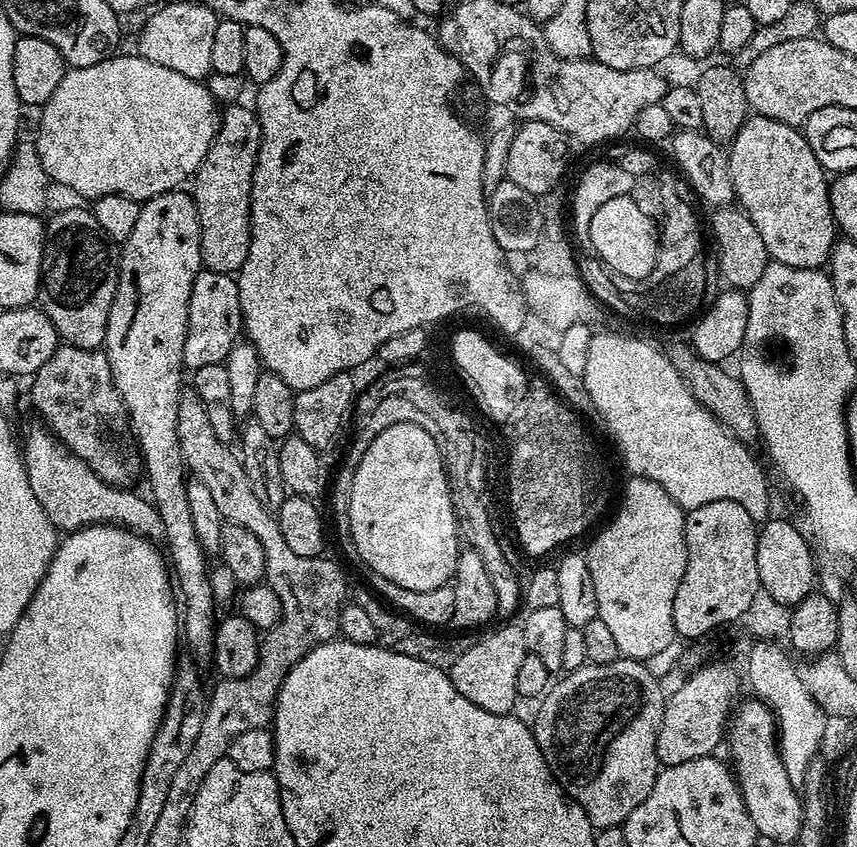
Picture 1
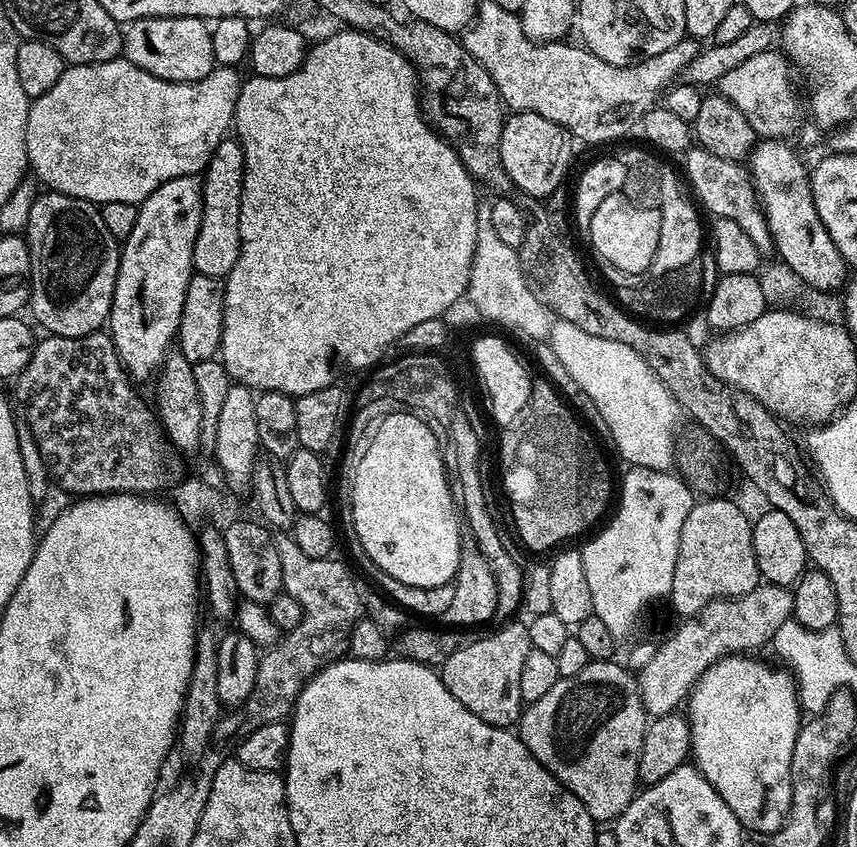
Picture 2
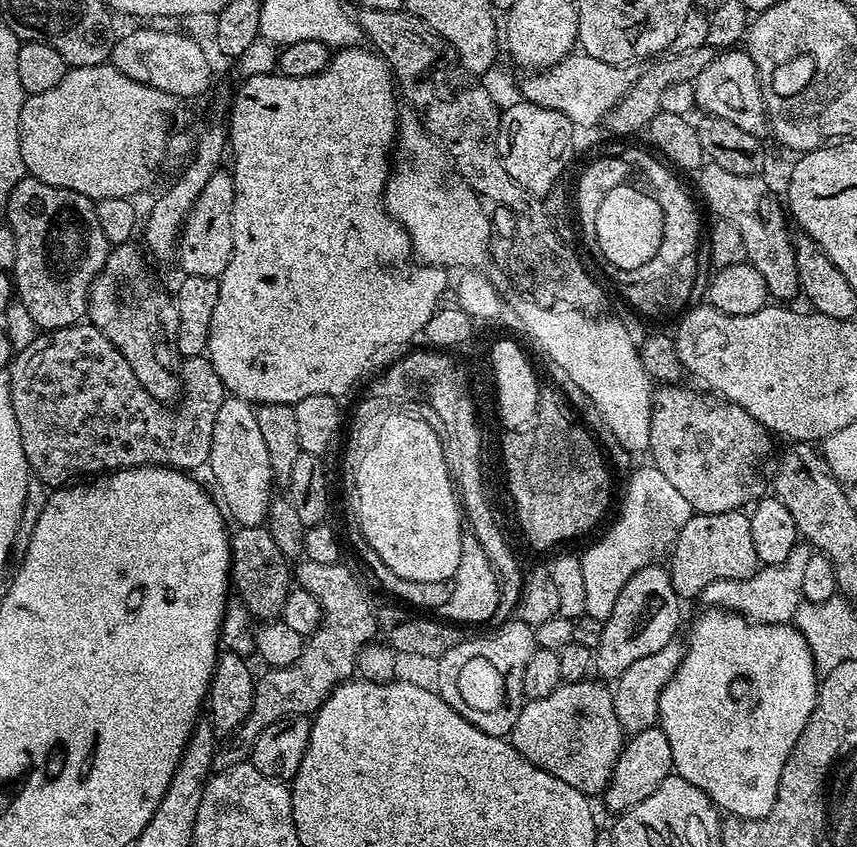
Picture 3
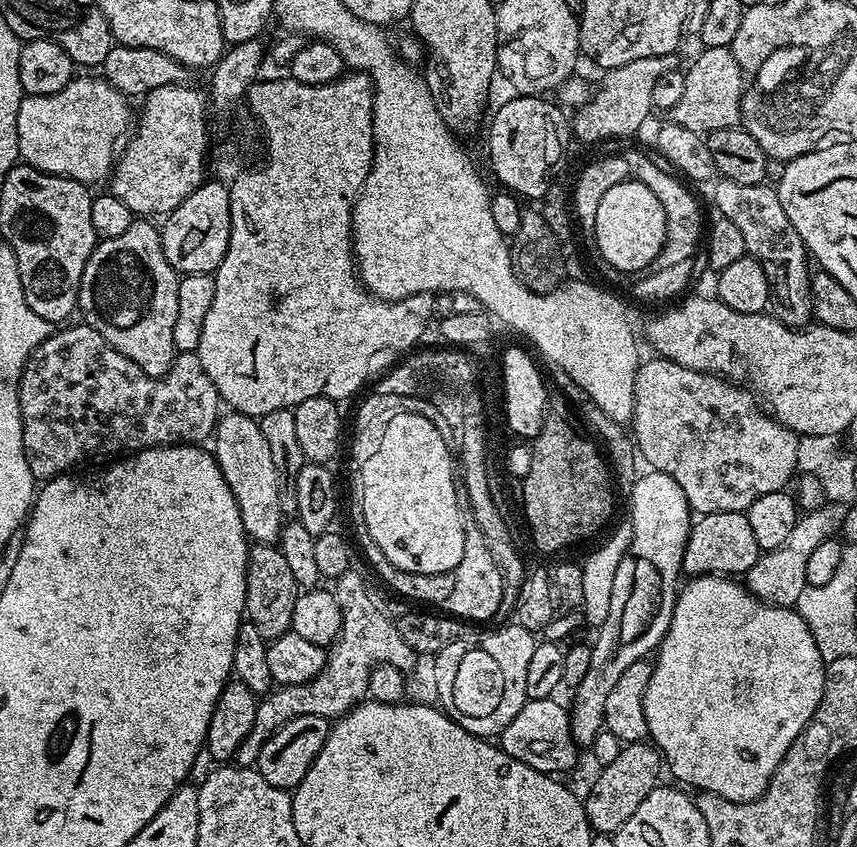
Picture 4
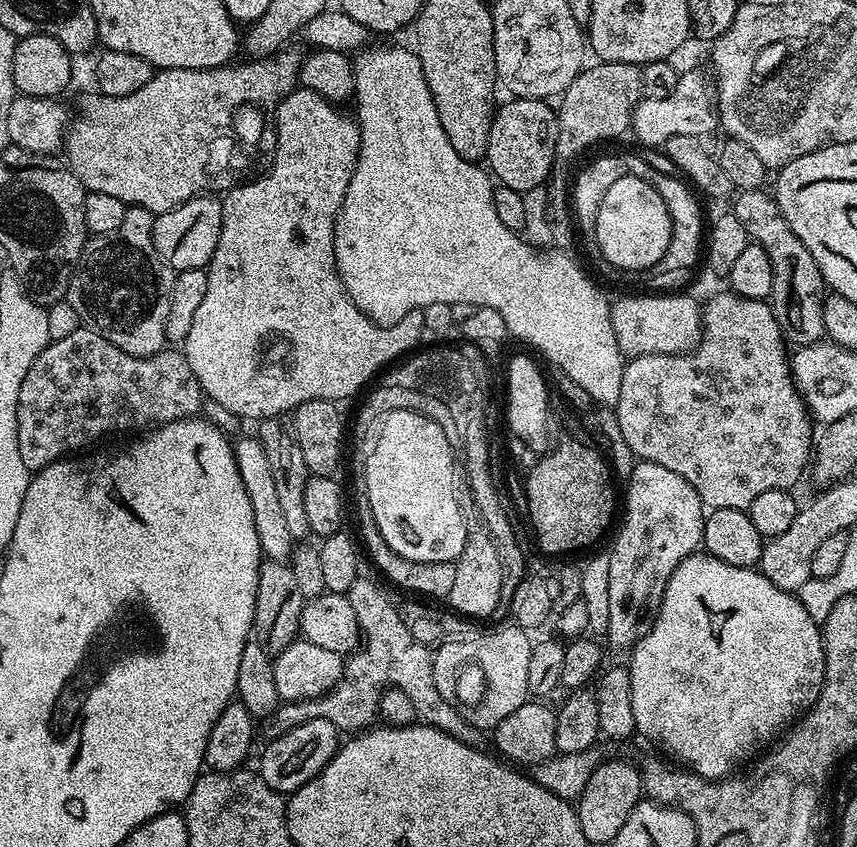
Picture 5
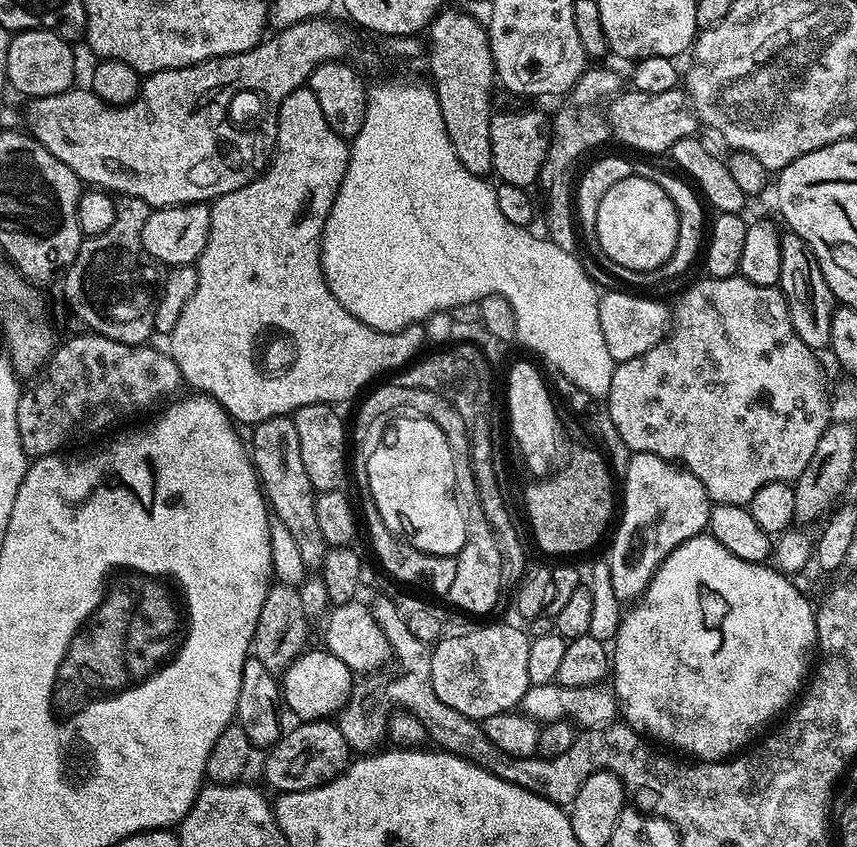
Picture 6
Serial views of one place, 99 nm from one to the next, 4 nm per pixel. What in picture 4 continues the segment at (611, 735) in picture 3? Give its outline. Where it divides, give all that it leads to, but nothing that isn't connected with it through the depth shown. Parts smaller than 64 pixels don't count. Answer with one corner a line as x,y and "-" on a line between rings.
559,699
525,700
522,710
514,714
510,726
506,726
498,737
498,747
510,758
518,758
518,762
526,762
539,772
561,774
568,772
576,764
578,745
572,741
570,722
568,721
569,709
559,704

